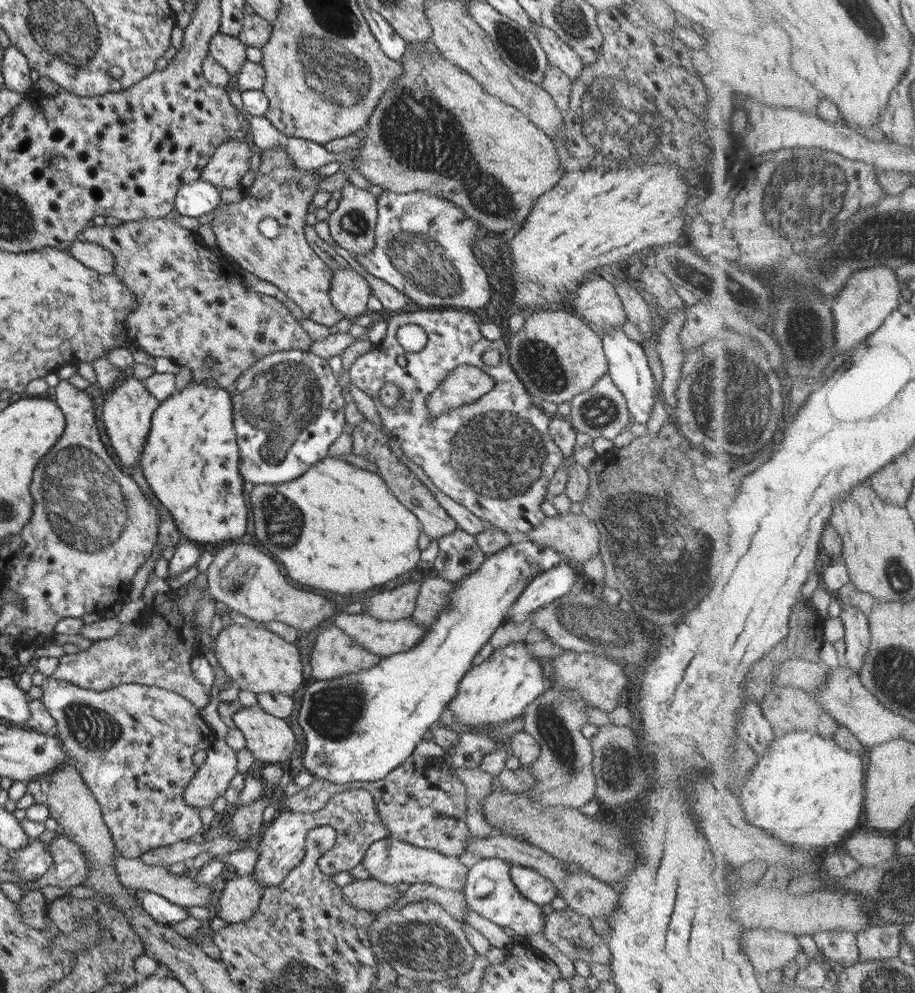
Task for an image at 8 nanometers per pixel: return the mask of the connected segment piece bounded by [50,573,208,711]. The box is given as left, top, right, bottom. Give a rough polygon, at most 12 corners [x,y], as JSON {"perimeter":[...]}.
{"perimeter":[[199,573],[141,622],[60,656],[50,677],[95,692],[127,683],[208,698]]}

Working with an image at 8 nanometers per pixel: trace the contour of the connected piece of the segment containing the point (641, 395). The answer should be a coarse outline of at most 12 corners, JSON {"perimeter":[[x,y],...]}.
{"perimeter":[[619,327],[599,335],[606,374],[630,418],[646,423],[653,377],[642,346]]}

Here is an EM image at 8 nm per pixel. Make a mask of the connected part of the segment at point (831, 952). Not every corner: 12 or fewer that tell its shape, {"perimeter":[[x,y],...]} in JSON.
{"perimeter":[[817,931],[821,953],[843,968],[861,962],[851,931]]}

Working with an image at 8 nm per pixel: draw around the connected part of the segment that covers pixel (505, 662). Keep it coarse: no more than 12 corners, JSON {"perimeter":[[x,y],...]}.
{"perimeter":[[512,642],[472,665],[448,702],[452,726],[519,717],[546,685]]}

